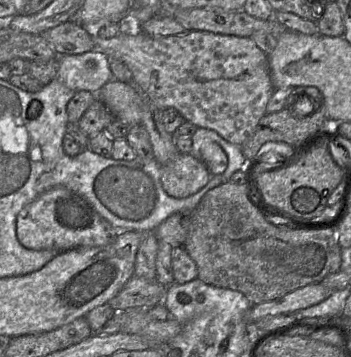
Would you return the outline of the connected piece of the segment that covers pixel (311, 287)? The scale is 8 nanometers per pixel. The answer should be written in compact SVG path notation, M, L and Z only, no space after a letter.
M321 283L308 284L278 299L253 305L246 312L246 324L256 323L266 316L294 313L316 305L327 299L335 291L324 287Z

